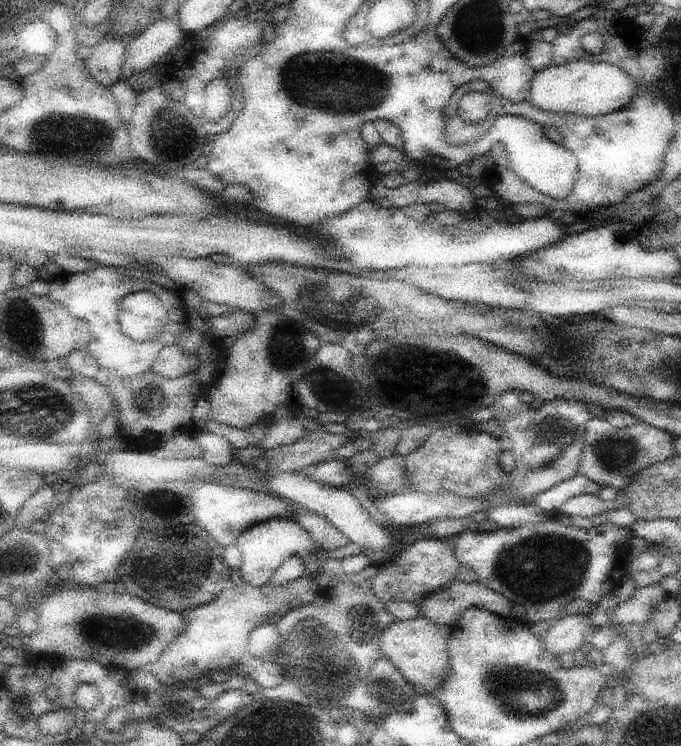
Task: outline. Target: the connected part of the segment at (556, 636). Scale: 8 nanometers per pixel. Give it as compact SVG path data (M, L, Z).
M591 614L567 615L558 620L556 626L543 633L541 638L548 652L552 650L560 657L564 652L574 652L588 647L588 638L593 630Z

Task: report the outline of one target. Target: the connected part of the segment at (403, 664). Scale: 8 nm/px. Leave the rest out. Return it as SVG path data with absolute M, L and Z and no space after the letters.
M421 616L413 620L396 620L386 626L380 638L380 646L383 655L396 666L406 681L412 684L416 695L423 696L433 694L452 674L448 652L450 638L452 627L434 624Z

